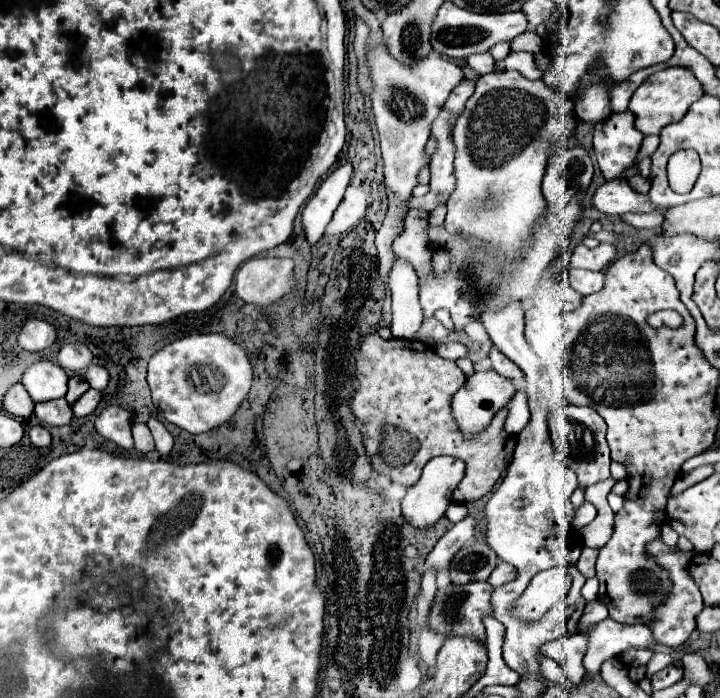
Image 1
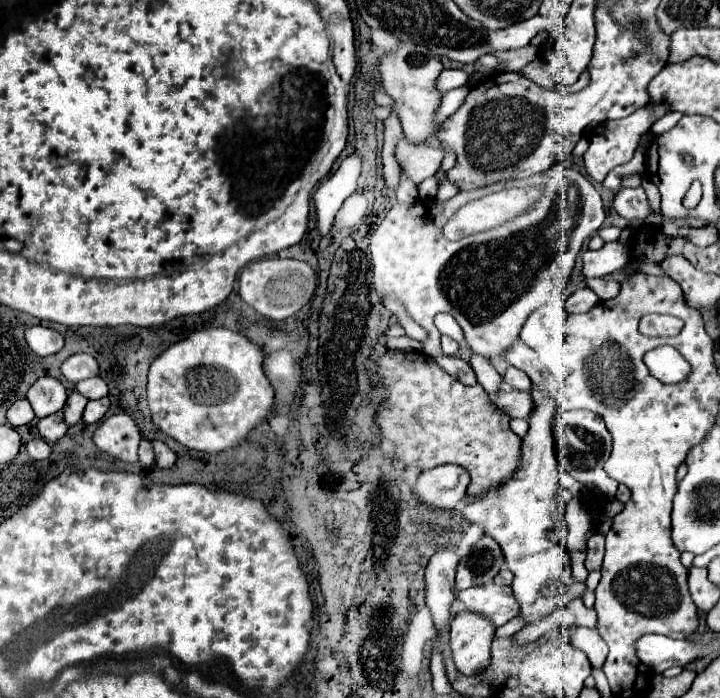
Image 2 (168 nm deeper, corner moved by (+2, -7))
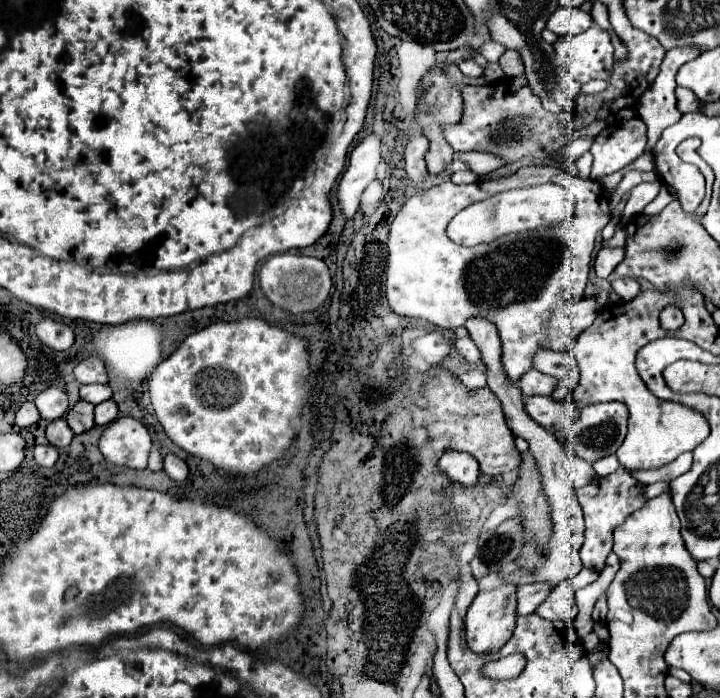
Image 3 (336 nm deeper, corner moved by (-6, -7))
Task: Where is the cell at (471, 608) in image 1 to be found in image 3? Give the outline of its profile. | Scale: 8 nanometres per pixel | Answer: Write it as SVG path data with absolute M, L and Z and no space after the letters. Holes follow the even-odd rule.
M530 583L530 585L520 585L516 595L518 595L518 615L528 615L534 613L540 603L550 595L552 585L550 583Z

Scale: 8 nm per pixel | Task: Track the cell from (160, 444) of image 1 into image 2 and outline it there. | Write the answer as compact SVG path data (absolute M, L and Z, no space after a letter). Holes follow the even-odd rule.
M152 441L154 445L154 451L156 451L156 465L158 467L172 467L176 463L176 453L172 449L168 449L166 443L162 441Z

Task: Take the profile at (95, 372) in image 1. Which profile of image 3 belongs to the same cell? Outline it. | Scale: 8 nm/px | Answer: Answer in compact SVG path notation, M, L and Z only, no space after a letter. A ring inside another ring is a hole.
M82 385L80 387L80 399L92 405L108 401L110 397L112 397L112 389L108 385Z

